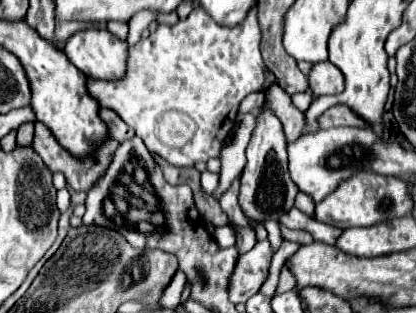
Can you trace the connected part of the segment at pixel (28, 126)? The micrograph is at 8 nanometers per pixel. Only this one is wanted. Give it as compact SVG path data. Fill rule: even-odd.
M25 123L17 131L17 147L29 147L33 141L33 123Z

